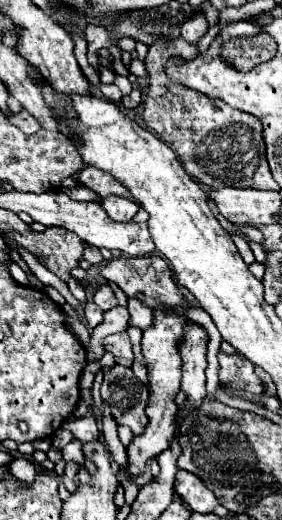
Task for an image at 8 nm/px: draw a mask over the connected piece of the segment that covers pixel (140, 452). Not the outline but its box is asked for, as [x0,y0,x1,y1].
[118,309,186,485]

